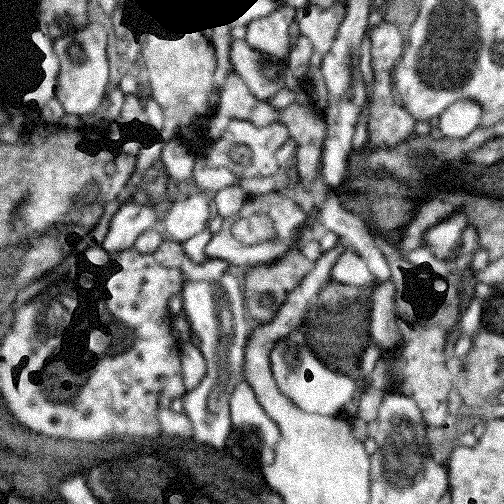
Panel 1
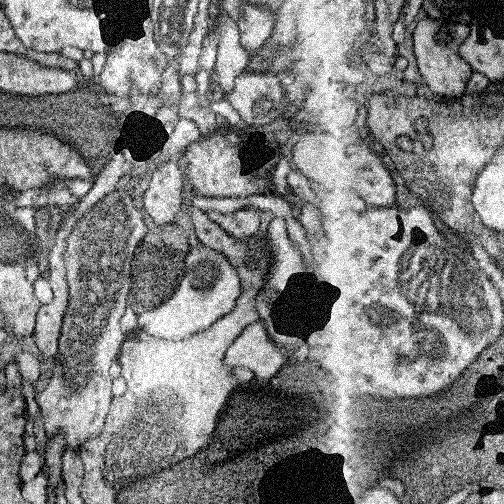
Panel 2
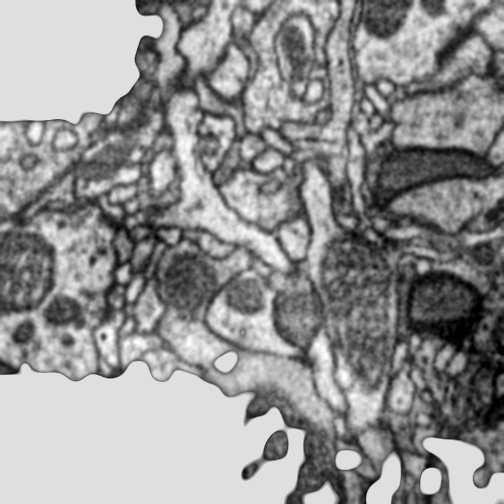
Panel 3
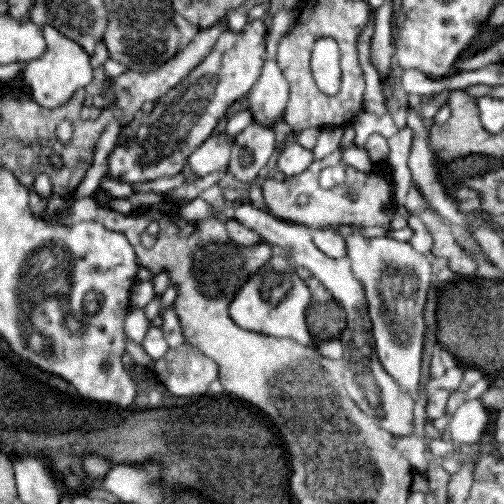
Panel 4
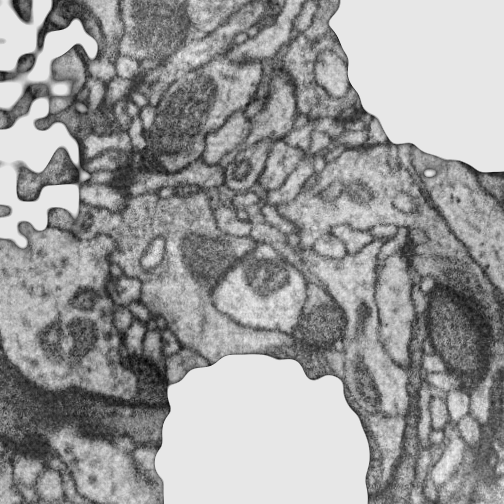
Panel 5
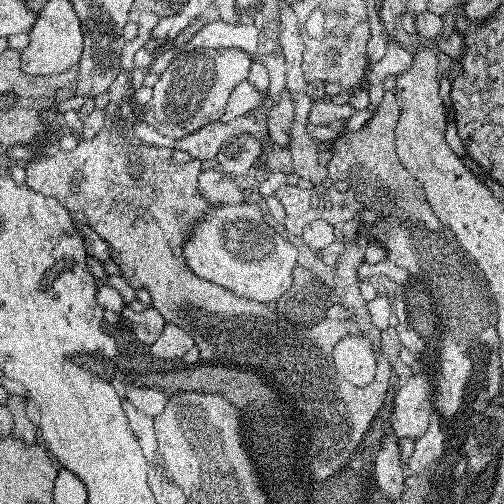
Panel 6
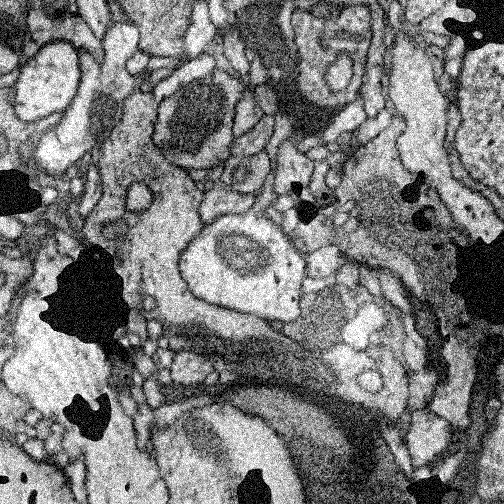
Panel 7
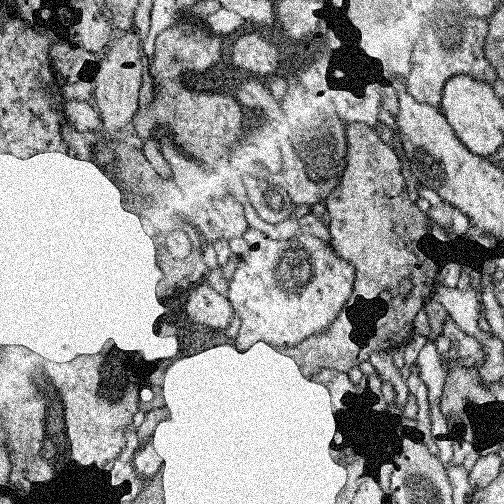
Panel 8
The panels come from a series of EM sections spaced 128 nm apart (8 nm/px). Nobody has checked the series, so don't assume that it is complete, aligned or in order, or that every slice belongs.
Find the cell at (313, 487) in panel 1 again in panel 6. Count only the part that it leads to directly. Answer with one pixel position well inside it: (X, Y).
(146, 221)

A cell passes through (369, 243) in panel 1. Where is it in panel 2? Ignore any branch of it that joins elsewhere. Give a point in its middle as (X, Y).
(184, 133)

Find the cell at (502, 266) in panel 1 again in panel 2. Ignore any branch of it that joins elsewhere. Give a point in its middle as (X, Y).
(25, 198)

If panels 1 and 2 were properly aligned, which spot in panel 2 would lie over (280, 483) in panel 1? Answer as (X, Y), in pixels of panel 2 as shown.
(201, 418)

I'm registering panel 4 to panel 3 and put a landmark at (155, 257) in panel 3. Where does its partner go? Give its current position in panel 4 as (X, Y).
(189, 256)

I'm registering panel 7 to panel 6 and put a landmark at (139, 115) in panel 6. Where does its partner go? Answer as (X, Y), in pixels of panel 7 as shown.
(142, 146)

